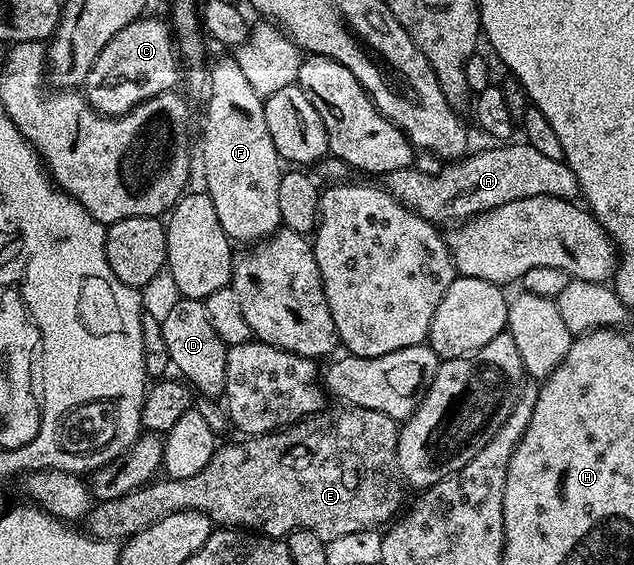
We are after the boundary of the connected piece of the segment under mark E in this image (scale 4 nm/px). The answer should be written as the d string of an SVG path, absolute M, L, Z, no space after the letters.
M347 404L337 406L337 410L319 410L317 414L310 414L282 430L248 436L240 440L244 442L232 442L229 446L221 445L213 452L209 463L189 478L164 476L126 496L96 502L86 519L87 533L101 542L119 543L150 528L150 524L183 510L202 512L220 528L243 528L261 536L279 539L295 530L308 529L327 540L346 536L349 532L375 530L391 523L401 513L400 501L404 498L396 468L398 422L385 412L370 408Z

